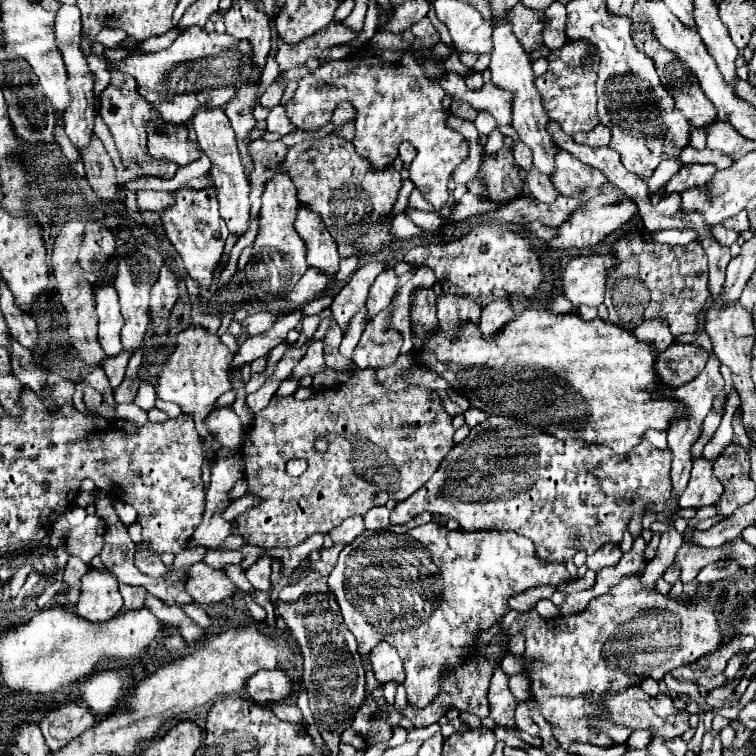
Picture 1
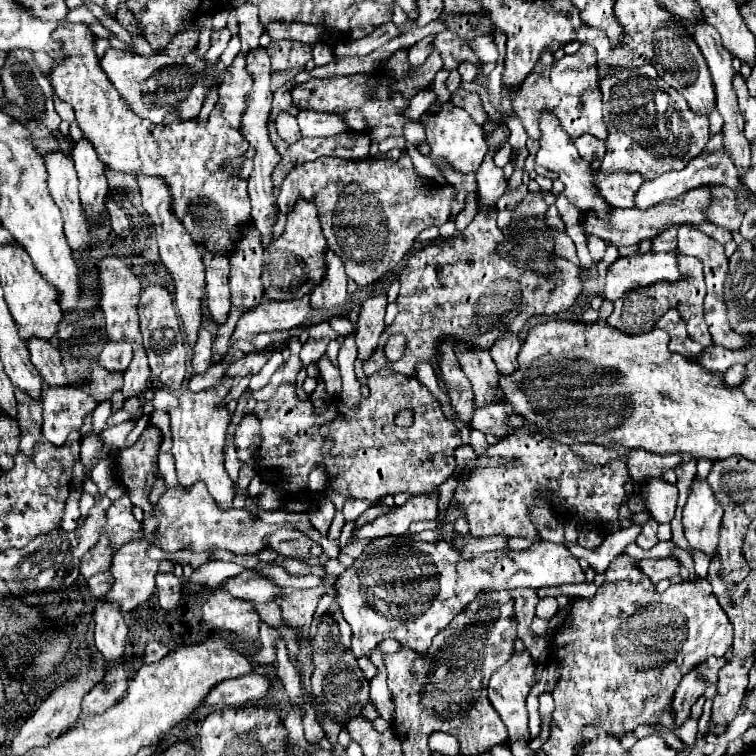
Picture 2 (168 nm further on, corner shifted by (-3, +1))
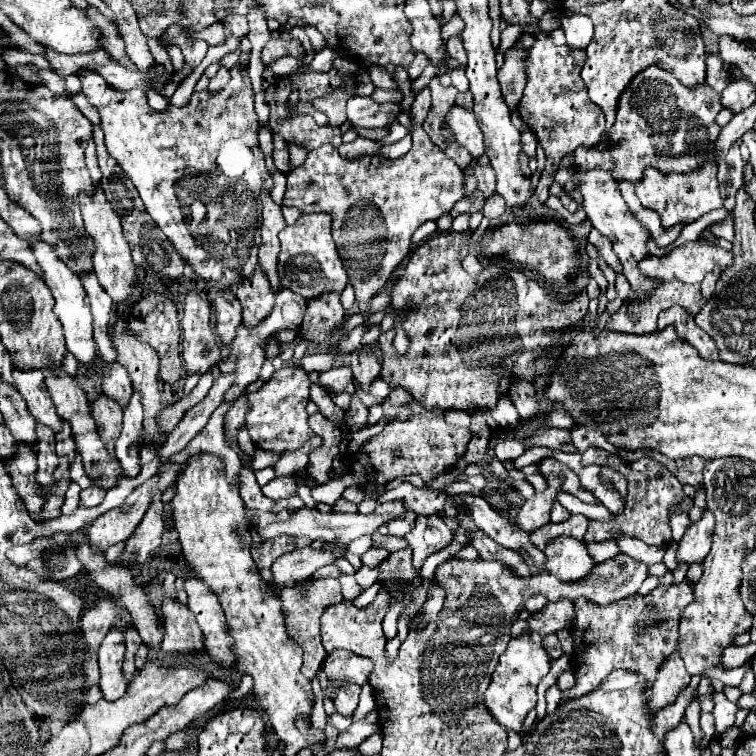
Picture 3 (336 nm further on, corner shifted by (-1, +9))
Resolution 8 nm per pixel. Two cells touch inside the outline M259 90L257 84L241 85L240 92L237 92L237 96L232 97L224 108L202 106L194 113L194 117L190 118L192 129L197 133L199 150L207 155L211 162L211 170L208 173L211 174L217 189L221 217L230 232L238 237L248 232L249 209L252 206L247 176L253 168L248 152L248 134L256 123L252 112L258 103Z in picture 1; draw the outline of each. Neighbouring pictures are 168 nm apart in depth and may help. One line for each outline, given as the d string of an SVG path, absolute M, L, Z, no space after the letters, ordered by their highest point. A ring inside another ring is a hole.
M257 84L241 85L240 92L236 97L232 97L226 103L225 114L235 132L238 148L240 151L241 164L245 168L245 174L250 174L253 165L248 152L248 134L254 129L256 119L252 115L255 106L258 103L257 94L259 94Z
M200 107L194 117L190 118L192 129L197 133L198 147L200 152L207 155L211 162L211 170L208 172L213 178L213 184L217 189L219 199L219 210L225 224L232 234L238 237L248 232L249 209L252 203L249 199L250 187L245 168L241 164L240 151L233 132L232 125L225 114L225 108Z

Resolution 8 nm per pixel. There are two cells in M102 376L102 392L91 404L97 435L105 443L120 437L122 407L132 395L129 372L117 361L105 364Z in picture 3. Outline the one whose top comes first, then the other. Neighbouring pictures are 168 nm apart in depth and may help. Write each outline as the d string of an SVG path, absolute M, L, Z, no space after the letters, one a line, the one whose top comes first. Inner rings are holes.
M117 361L105 364L102 371L102 391L124 407L133 391L129 372Z
M104 391L92 402L91 413L97 424L97 435L105 443L120 437L123 410L115 398L108 397Z

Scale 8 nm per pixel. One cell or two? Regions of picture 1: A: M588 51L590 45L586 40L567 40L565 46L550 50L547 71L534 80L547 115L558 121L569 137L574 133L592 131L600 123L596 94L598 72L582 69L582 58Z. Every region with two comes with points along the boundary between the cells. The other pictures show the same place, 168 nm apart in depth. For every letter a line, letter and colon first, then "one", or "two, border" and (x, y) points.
A: one

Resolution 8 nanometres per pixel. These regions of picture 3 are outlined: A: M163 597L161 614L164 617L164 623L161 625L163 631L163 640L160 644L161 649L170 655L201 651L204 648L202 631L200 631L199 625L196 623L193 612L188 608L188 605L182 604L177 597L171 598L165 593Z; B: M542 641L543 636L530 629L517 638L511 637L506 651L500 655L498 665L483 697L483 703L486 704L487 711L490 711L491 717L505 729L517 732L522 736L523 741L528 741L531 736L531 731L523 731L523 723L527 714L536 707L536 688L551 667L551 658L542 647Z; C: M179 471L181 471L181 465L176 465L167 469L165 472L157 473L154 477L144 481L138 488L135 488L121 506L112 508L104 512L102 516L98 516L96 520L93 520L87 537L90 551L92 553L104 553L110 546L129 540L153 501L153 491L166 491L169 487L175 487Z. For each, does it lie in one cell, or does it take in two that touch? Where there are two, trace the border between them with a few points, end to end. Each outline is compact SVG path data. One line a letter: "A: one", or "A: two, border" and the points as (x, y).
A: one
B: one
C: one

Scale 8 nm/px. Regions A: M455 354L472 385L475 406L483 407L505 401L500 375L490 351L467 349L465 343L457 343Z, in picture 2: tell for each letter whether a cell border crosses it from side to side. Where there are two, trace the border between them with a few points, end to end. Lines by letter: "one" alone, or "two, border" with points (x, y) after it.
A: one

